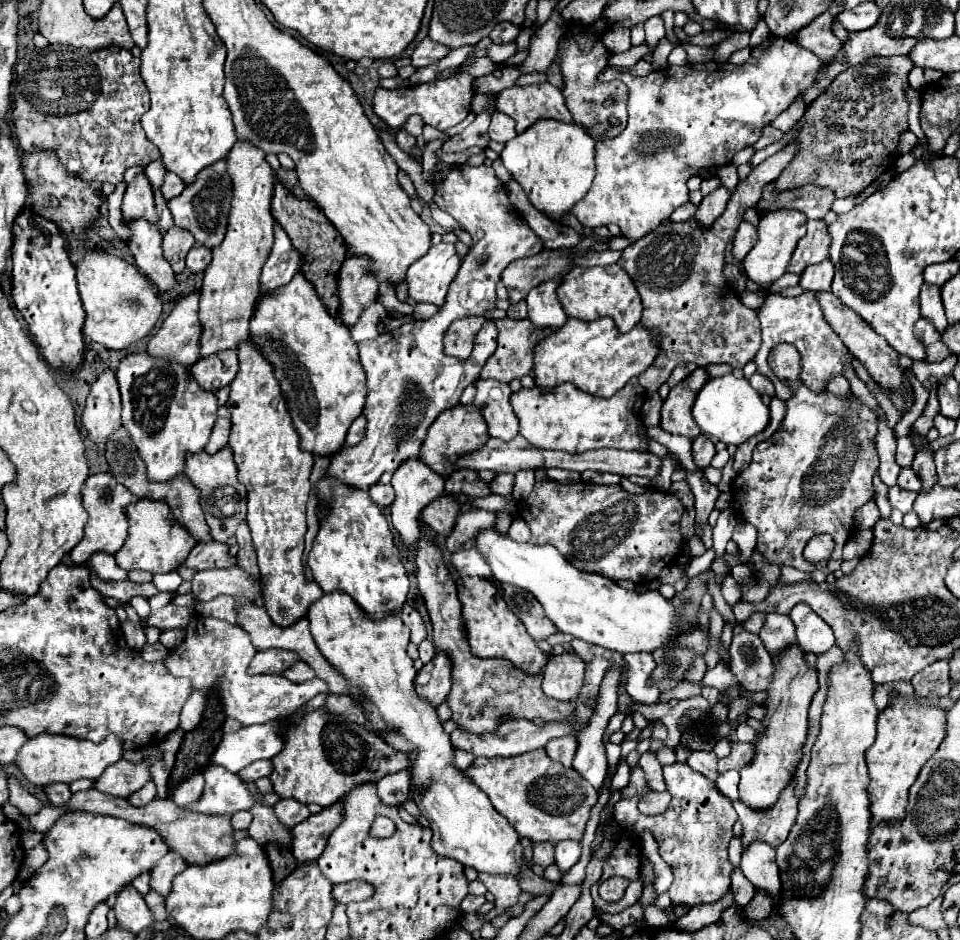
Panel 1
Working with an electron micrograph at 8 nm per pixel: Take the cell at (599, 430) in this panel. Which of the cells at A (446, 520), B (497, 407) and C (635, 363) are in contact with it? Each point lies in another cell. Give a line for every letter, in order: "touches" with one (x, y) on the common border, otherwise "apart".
A: apart
B: touches (514, 413)
C: touches (582, 389)

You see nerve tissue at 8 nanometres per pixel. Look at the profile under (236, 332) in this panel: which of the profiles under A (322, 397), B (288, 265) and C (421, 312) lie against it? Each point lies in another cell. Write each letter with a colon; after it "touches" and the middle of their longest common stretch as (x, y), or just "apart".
A: touches (252, 316)
B: touches (266, 258)
C: apart

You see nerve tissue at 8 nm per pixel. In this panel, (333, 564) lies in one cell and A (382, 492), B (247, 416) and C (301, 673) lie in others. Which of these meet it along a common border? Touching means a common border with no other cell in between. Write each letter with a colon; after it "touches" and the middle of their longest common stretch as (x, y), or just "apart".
A: touches (374, 500)
B: touches (319, 586)
C: apart

